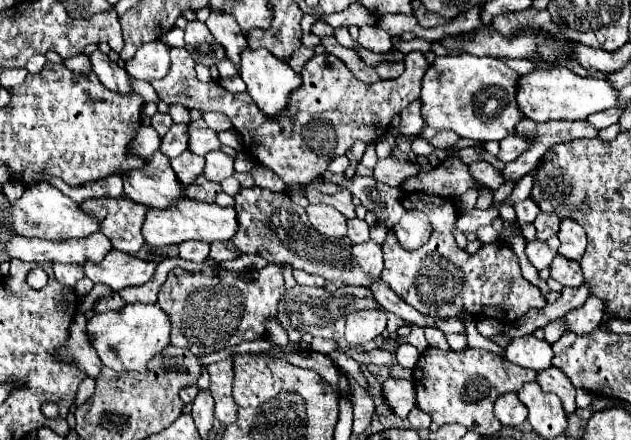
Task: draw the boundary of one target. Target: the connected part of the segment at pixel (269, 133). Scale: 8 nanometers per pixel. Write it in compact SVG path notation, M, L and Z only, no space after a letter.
M171 48L171 70L165 78L151 82L155 92L165 104L183 104L185 108L197 108L201 112L215 110L231 118L235 130L243 138L243 148L249 156L271 168L285 184L307 186L315 176L327 170L327 164L343 156L355 140L375 144L387 134L393 116L419 98L421 80L429 68L421 52L409 52L403 60L405 72L395 80L379 80L365 84L353 76L353 72L333 54L315 54L303 66L303 84L291 94L287 114L279 118L267 118L247 98L247 92L233 94L217 82L199 82L195 76L195 62L185 48Z

